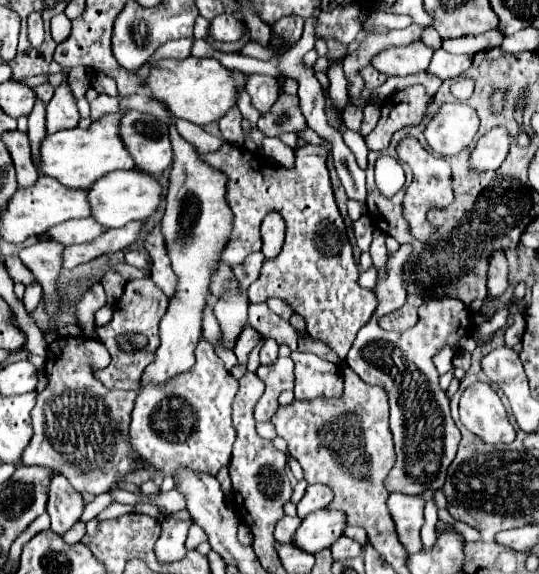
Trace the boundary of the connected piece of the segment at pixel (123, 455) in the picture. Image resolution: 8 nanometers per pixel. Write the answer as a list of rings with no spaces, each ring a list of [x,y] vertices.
[[[58,337],[48,345],[46,389],[32,409],[34,437],[24,449],[22,465],[40,465],[60,471],[76,491],[100,495],[126,477],[138,459],[128,443],[128,421],[136,391],[108,389],[92,375],[92,367],[108,367],[110,353],[88,337]]]

